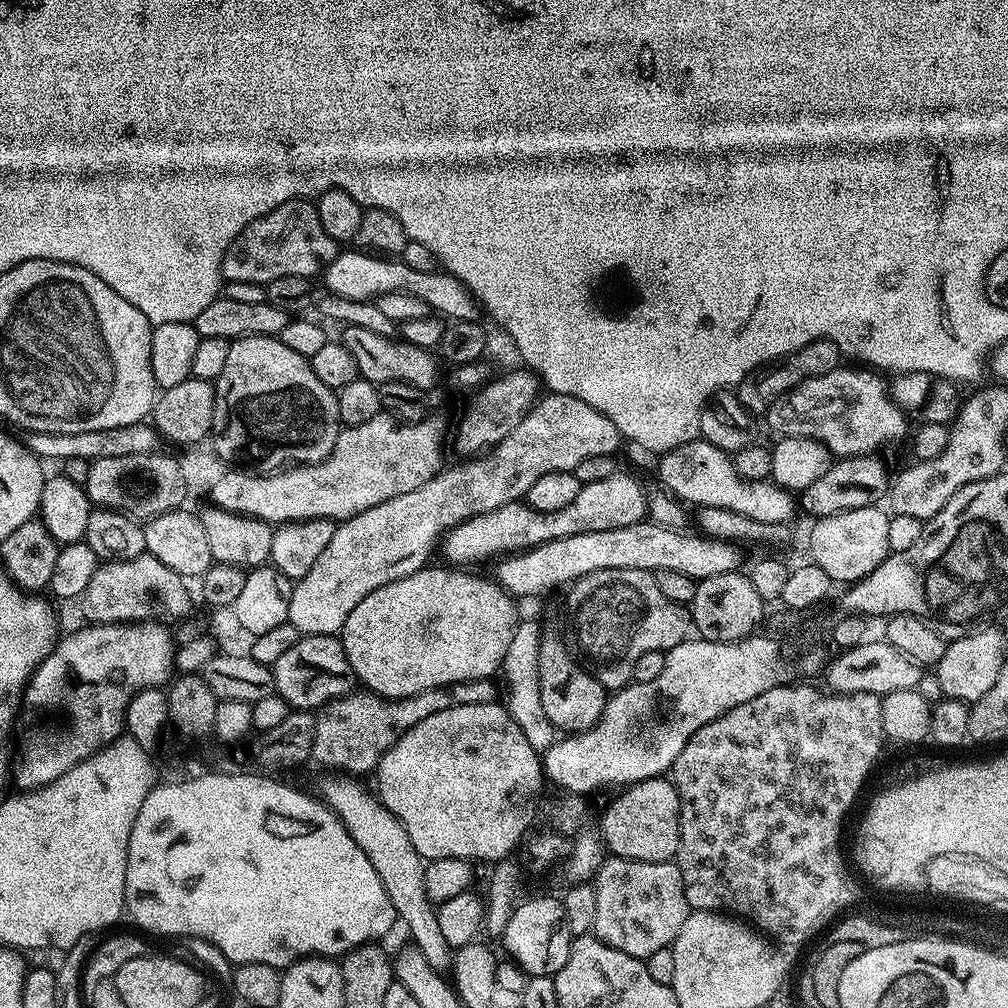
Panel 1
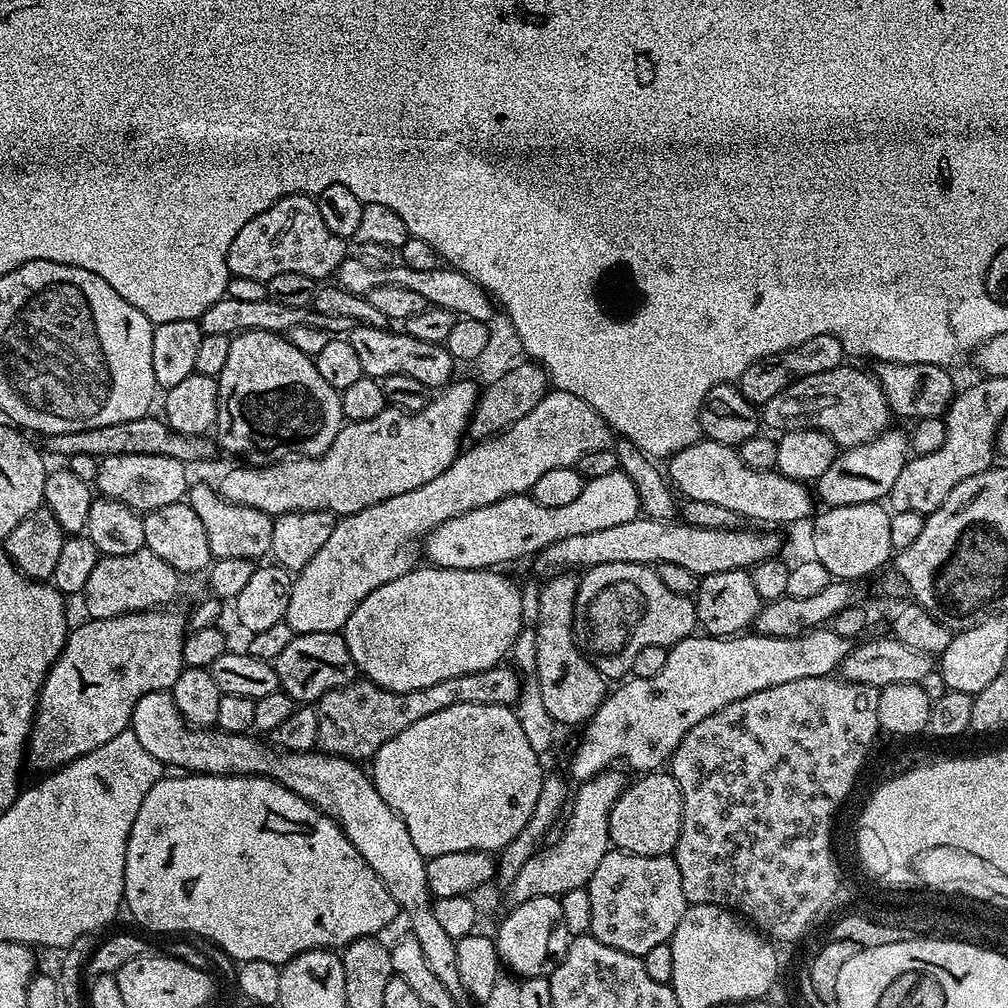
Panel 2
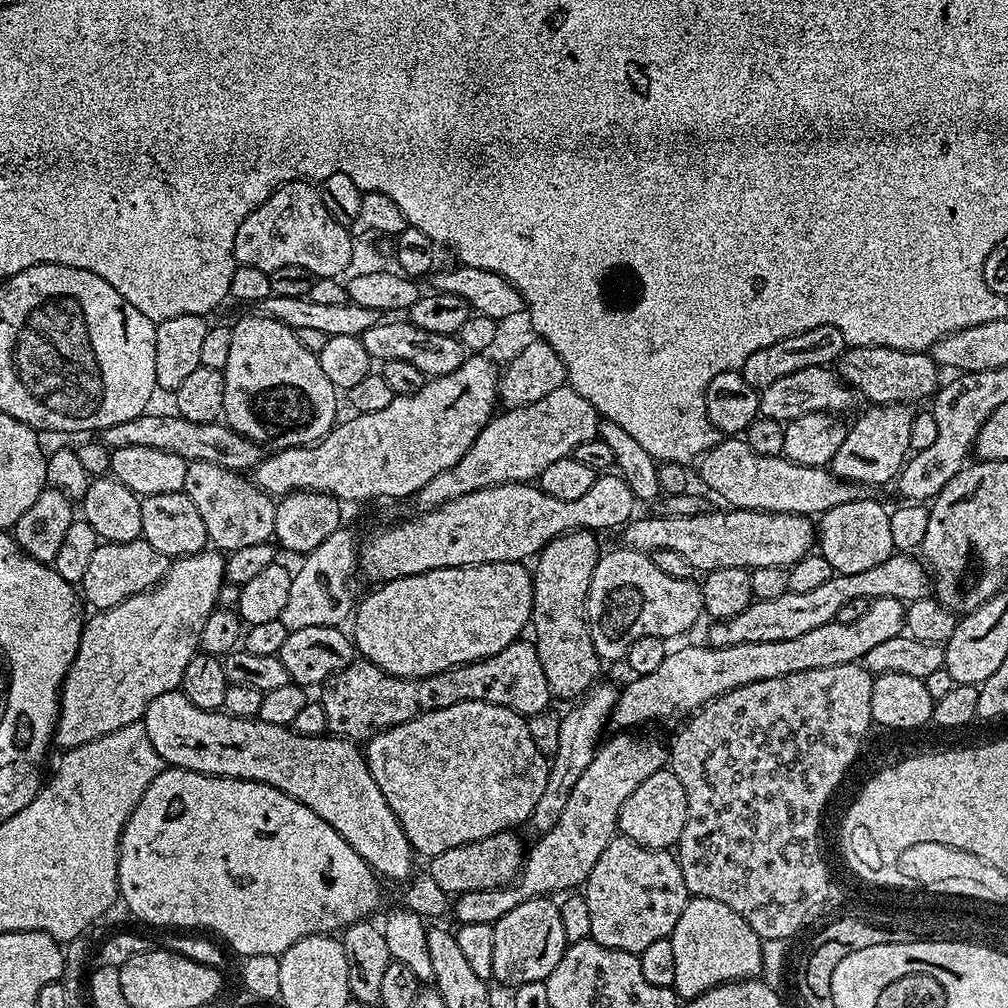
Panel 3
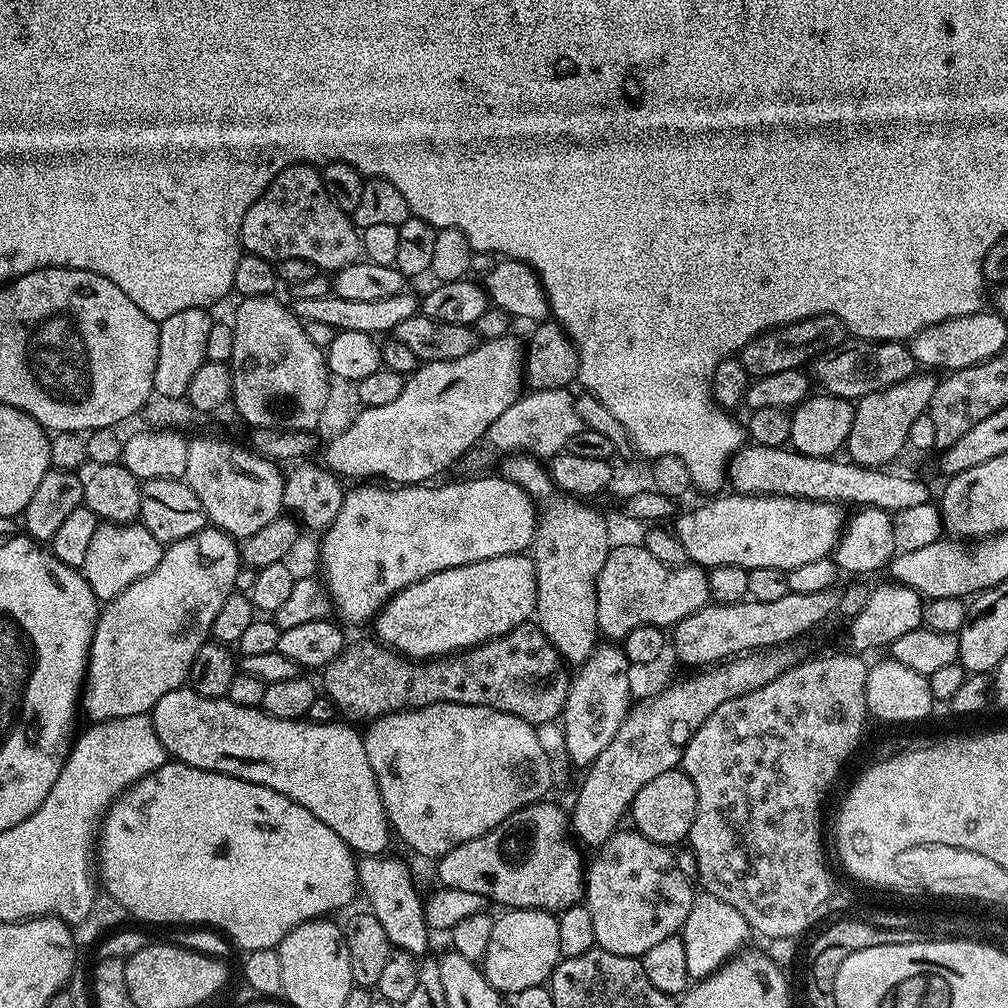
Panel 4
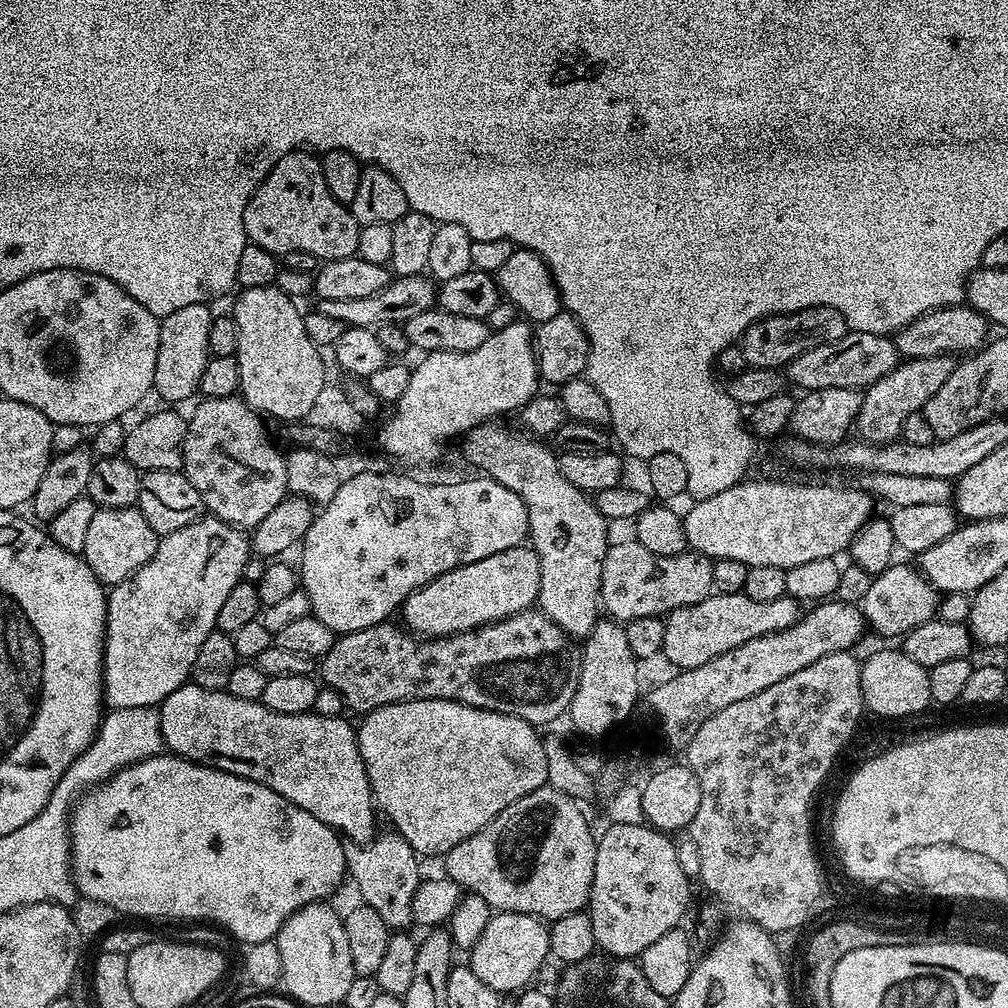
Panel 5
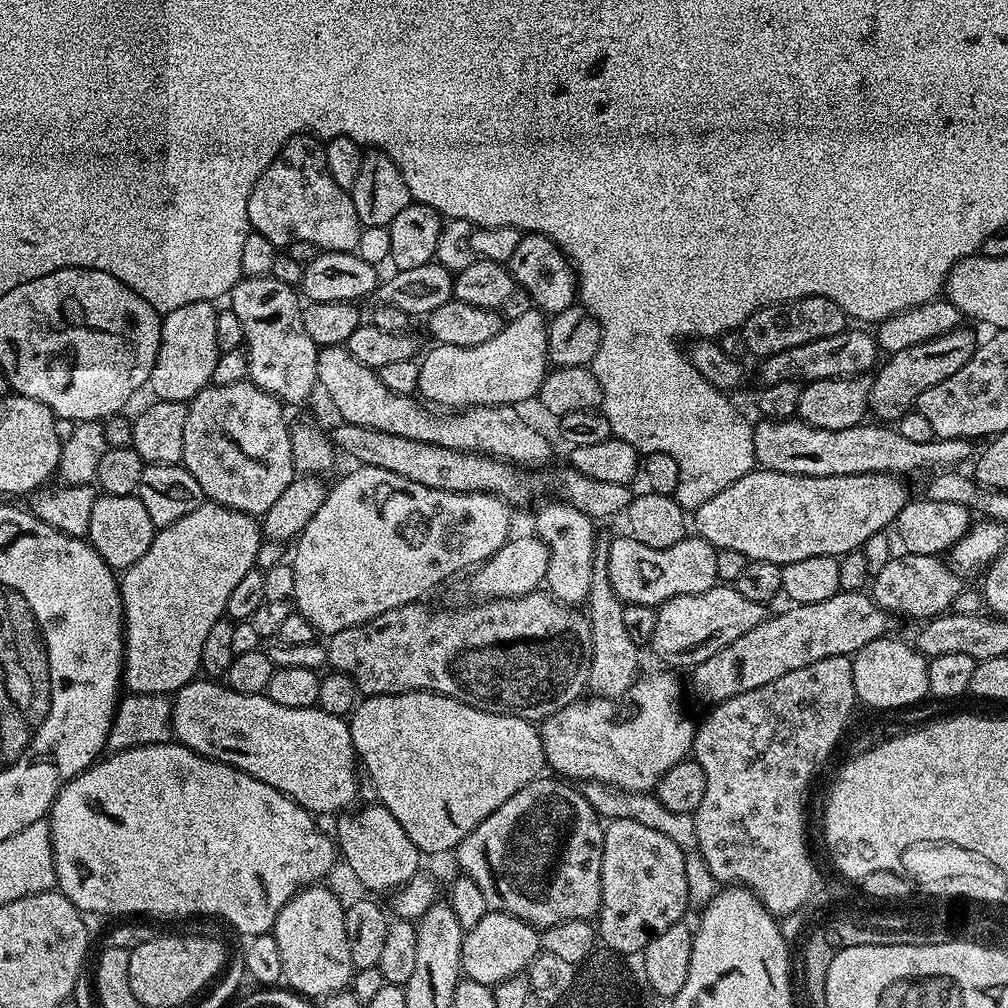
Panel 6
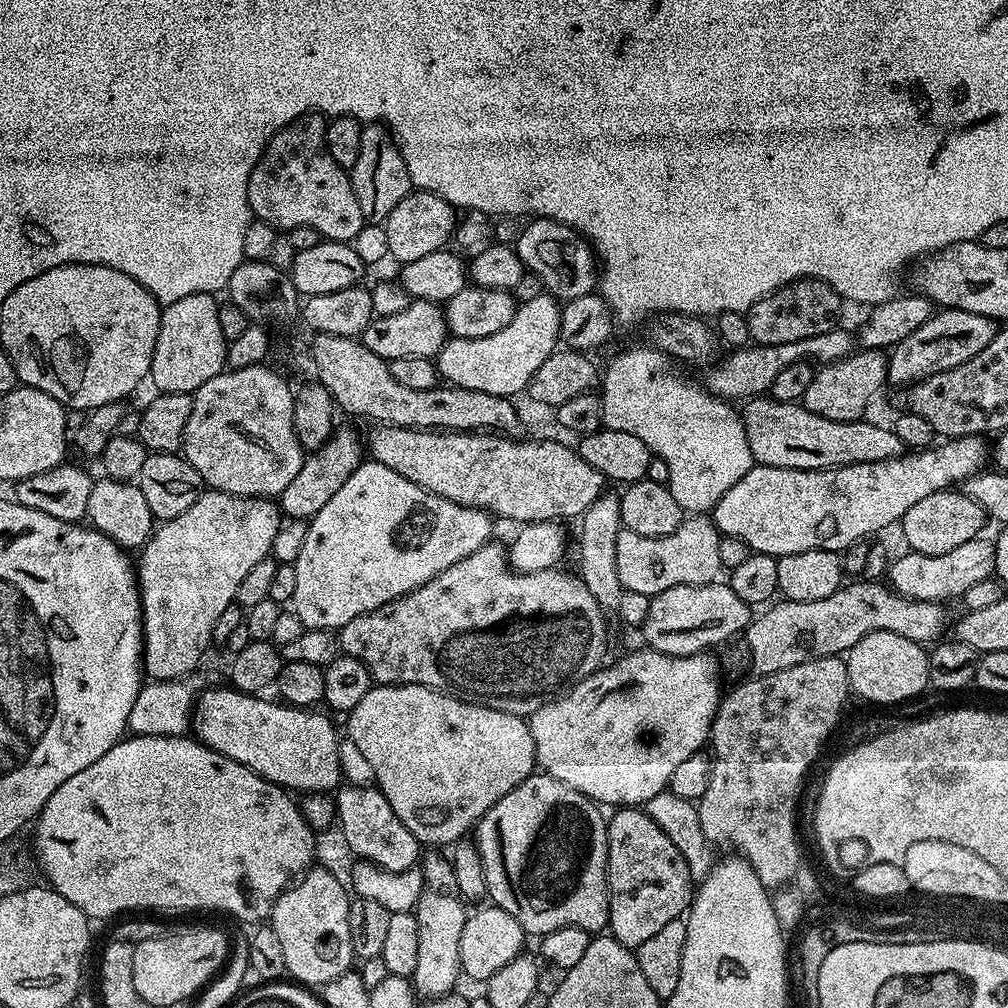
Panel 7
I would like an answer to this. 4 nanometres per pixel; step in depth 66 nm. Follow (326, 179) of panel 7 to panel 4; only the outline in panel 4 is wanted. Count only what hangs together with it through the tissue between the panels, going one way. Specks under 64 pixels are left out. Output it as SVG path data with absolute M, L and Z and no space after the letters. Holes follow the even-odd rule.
M291 164L273 178L270 186L246 210L246 218L242 218L240 227L240 246L249 256L266 258L279 262L288 258L305 259L313 263L318 270L324 268L328 274L335 274L339 268L345 268L361 259L360 232L352 222L349 213L340 207L326 194L324 178L319 167L310 164Z

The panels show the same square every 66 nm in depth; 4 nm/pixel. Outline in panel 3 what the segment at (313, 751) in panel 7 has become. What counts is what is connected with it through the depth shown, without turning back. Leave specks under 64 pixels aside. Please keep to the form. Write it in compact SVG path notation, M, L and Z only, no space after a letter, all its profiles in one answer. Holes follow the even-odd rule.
M179 690L167 692L166 694L161 694L159 698L154 698L154 702L150 702L150 706L144 712L142 723L146 726L146 734L150 734L150 743L154 746L154 750L158 750L158 754L164 759L165 765L174 768L185 768L191 772L201 772L207 776L229 776L235 780L253 780L254 782L262 782L263 784L274 786L278 790L285 792L290 798L302 802L302 806L314 810L314 814L318 814L318 818L322 818L322 822L330 822L330 826L334 826L334 830L338 830L338 834L342 834L342 838L346 838L348 845L372 867L373 873L379 874L385 881L388 879L404 882L413 875L412 859L414 859L414 853L412 844L406 838L406 834L402 830L398 818L394 818L394 810L390 810L386 798L382 798L382 790L378 790L378 782L374 782L374 774L370 774L370 770L368 769L365 753L361 749L359 752L356 749L359 747L353 741L345 740L343 736L334 736L331 734L303 736L302 734L293 732L291 727L283 728L282 726L274 726L270 722L262 722L258 718L238 718L223 710L207 712L198 706L194 706L194 702L190 702L190 698L186 698L184 693Z

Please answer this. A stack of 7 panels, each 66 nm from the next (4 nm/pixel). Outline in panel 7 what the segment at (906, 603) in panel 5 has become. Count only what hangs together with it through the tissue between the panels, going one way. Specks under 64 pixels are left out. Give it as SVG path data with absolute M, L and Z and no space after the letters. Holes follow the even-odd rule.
M977 538L970 542L962 542L962 546L954 546L954 550L950 550L946 554L934 554L933 556L911 550L905 551L905 556L900 556L897 560L895 557L889 563L886 573L887 583L896 595L905 596L911 600L925 600L931 604L949 602L948 600L959 601L966 594L966 590L970 590L970 586L989 579L995 573L994 554L996 553L996 545L991 539L984 539Z

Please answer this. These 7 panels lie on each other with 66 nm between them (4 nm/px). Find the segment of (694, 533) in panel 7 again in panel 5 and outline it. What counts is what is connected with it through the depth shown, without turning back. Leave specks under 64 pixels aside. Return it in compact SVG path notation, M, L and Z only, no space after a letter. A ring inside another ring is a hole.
M635 538L613 543L602 562L600 602L603 611L617 622L647 616L667 617L682 606L694 606L713 595L713 561L691 550L677 556L650 554Z

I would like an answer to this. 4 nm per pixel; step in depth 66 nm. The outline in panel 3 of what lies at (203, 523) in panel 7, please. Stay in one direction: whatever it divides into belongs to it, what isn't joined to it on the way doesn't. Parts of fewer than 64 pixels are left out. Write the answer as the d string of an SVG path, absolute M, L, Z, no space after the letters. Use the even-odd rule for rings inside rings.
M212 546L205 548L203 552L195 552L189 556L181 556L173 559L169 563L168 573L153 588L148 588L144 592L134 594L130 598L118 602L118 606L114 606L113 608L93 611L91 613L93 616L89 615L85 619L84 629L78 642L78 650L74 654L74 662L70 666L68 673L64 675L64 683L60 685L60 691L58 693L58 715L56 717L56 729L54 731L54 744L57 749L59 747L60 750L77 748L94 738L102 738L114 730L122 730L122 726L130 726L131 724L143 721L144 712L150 706L150 702L154 702L154 698L159 698L161 694L174 692L179 689L182 682L182 674L186 674L186 665L190 662L190 658L194 658L196 653L200 651L202 626L206 626L206 618L210 618L212 611L220 604L220 591L224 583L226 583L224 579L225 559L225 553Z

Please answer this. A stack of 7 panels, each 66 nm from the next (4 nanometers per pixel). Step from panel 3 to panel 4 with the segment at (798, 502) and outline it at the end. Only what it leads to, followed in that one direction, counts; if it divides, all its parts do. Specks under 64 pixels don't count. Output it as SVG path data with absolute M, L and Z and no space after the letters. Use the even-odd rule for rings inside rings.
M751 442L745 443L728 461L726 480L733 484L737 493L745 496L793 496L803 500L821 500L831 504L849 506L856 504L860 508L881 508L884 512L896 513L898 510L906 510L910 506L922 506L929 503L928 488L920 480L912 476L895 476L884 468L863 468L861 464L853 464L844 458L831 456L807 456L793 450L791 447L775 448L774 446L762 446Z

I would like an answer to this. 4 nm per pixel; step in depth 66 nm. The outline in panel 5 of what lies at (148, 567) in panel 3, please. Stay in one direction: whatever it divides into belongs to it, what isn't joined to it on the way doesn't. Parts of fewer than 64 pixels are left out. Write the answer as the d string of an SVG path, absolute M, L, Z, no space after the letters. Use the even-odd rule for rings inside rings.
M97 507L86 533L86 546L82 555L101 584L111 586L129 580L137 570L146 566L146 562L154 558L154 550L158 550L159 545L160 537L150 530L150 522L146 522L139 507Z

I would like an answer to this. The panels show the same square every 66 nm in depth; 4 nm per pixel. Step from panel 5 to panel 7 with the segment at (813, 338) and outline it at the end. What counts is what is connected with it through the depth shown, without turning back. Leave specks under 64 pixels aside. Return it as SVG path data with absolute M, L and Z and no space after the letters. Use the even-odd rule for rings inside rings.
M795 280L787 284L785 288L779 288L766 298L754 302L754 306L748 309L748 329L750 341L753 345L781 344L782 342L798 342L806 338L814 338L818 334L826 334L830 329L837 327L840 316L840 304L842 298L826 282L821 280Z

